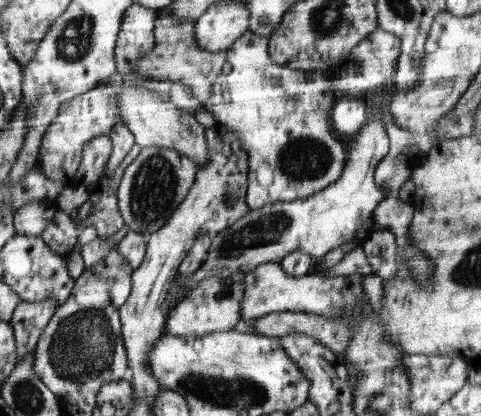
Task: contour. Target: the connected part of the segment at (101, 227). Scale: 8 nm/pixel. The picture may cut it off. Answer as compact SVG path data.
M139 143L127 153L123 161L111 173L105 173L97 181L87 186L90 201L93 203L93 212L83 226L93 226L98 233L98 238L105 240L117 233L124 226L124 219L118 209L117 189L120 185L125 168L139 155L142 148Z

